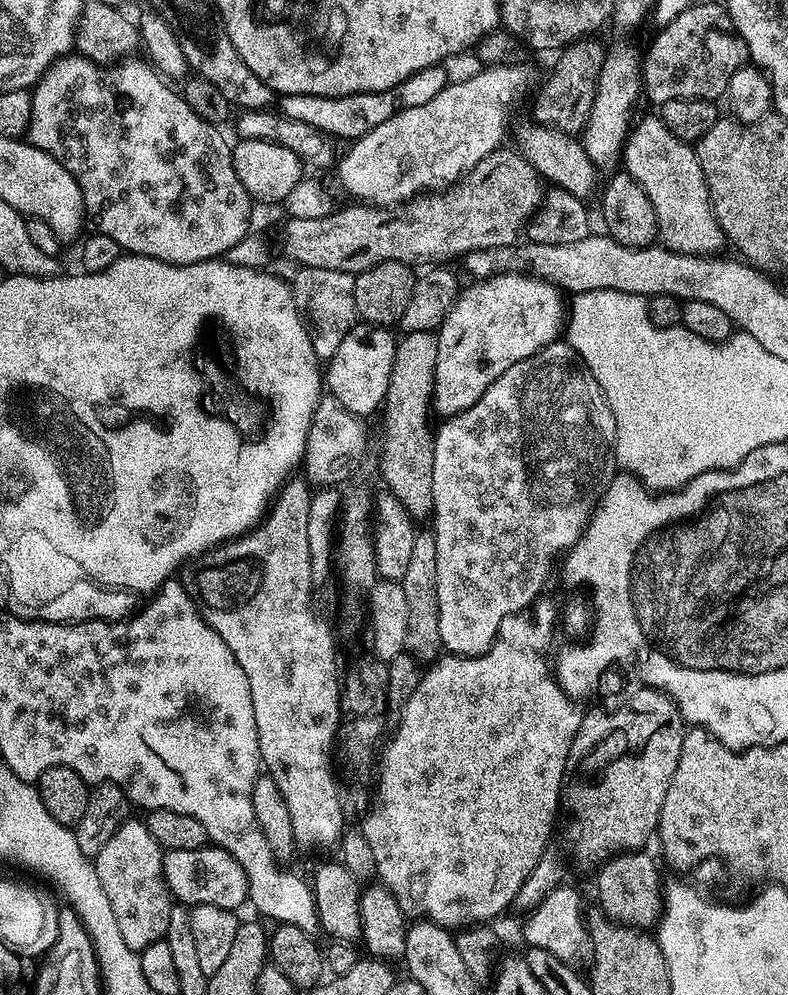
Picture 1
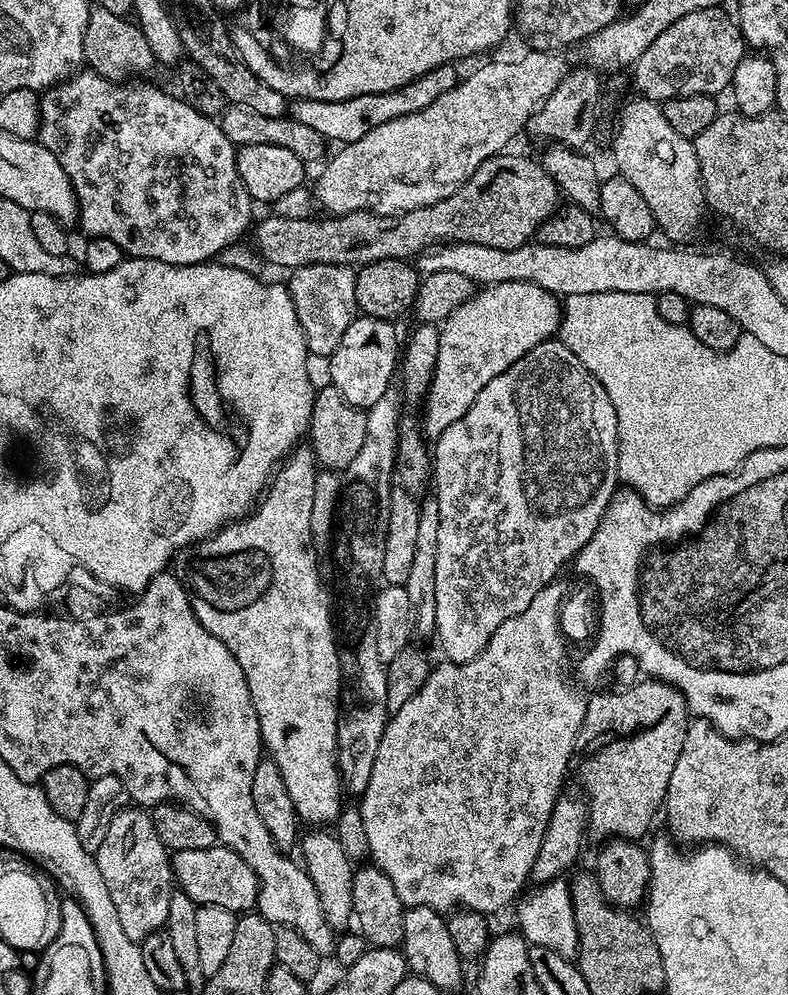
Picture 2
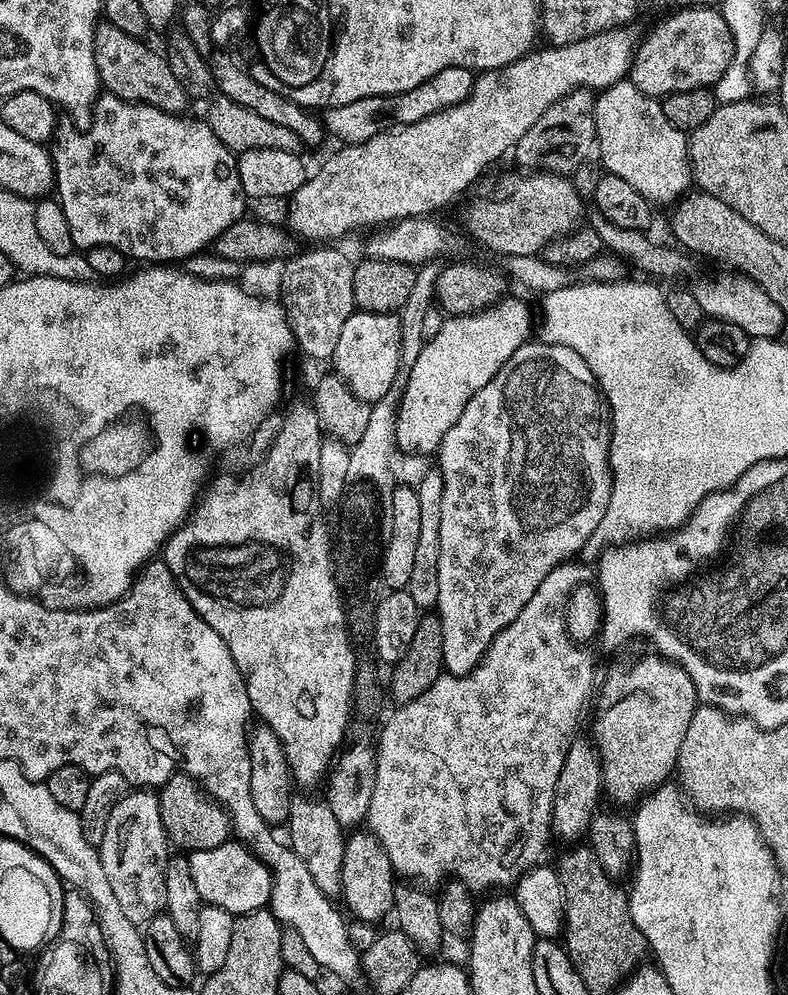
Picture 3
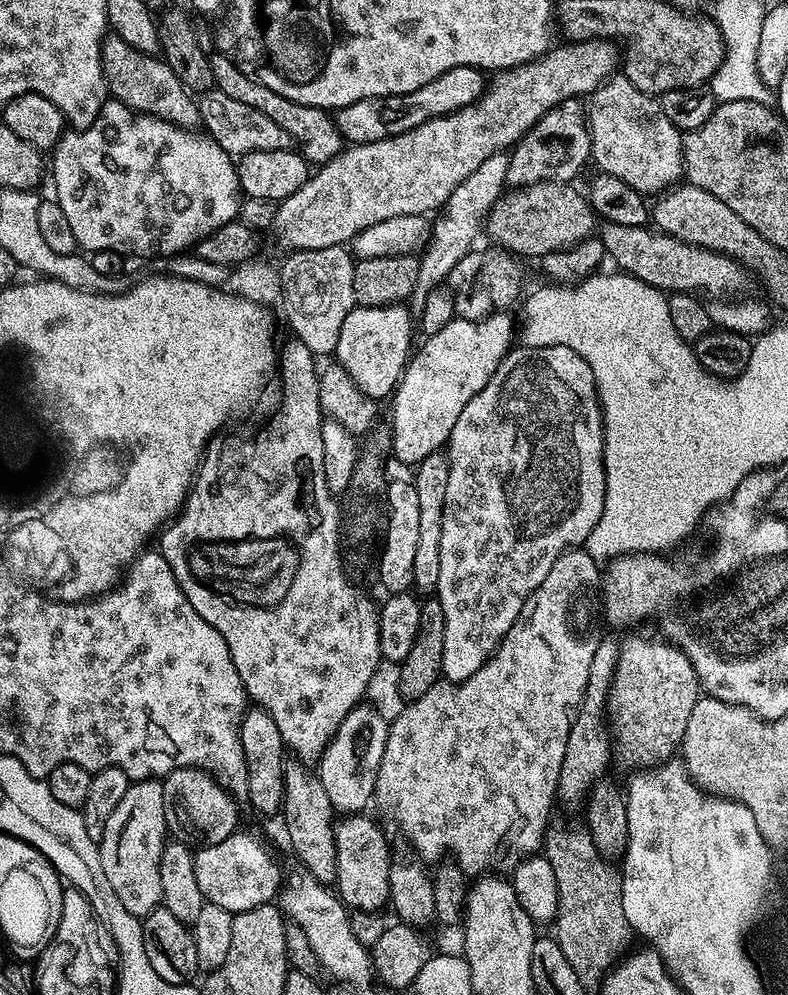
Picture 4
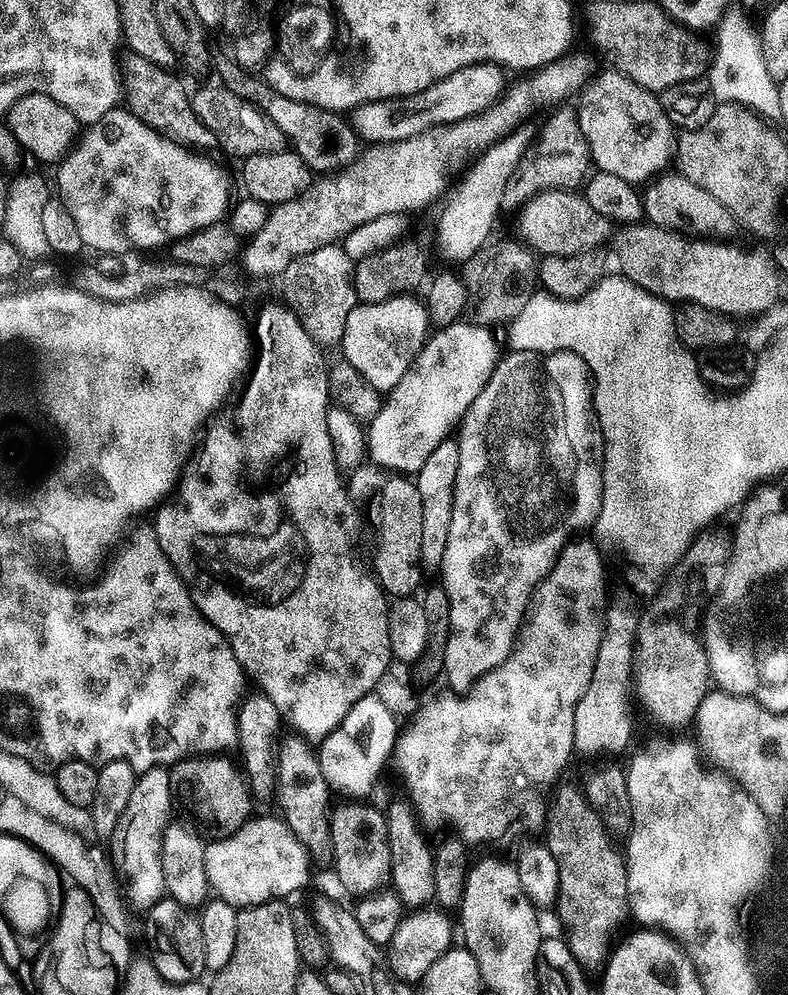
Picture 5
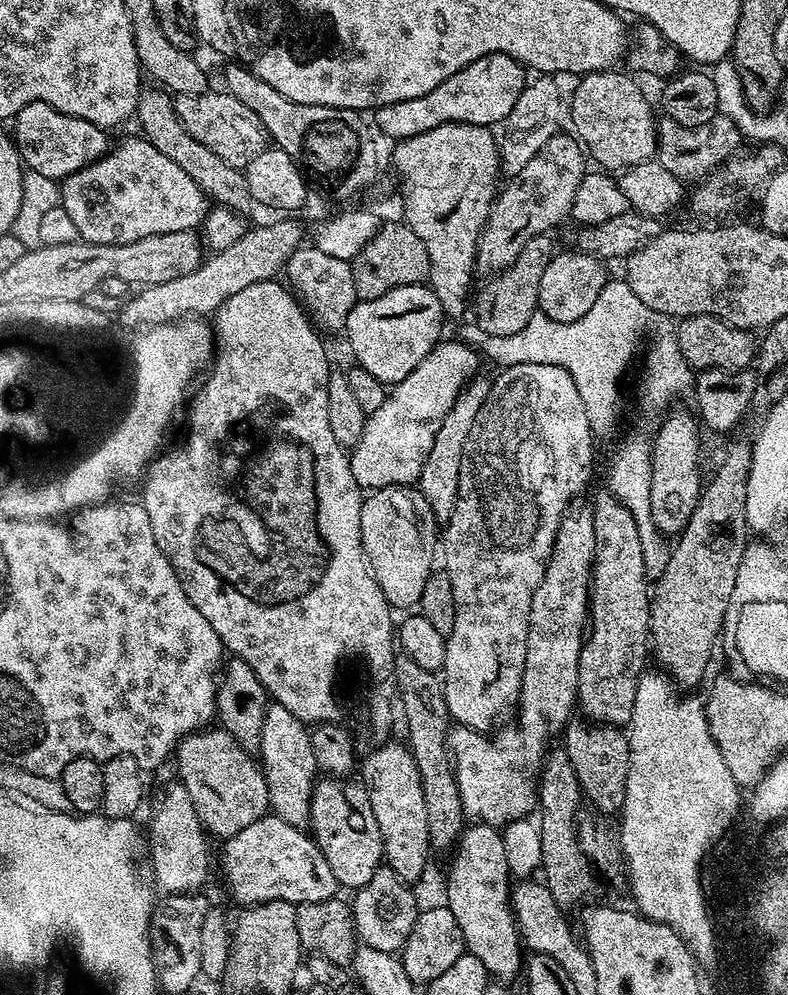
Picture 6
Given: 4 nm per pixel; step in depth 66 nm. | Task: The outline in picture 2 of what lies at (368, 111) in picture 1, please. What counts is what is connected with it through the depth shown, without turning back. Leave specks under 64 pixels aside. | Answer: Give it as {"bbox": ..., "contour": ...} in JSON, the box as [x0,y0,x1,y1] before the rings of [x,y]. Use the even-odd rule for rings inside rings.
{"bbox":[290,64,458,145],"contour":[[[443,64],[418,78],[414,78],[406,86],[402,86],[394,92],[383,92],[382,94],[362,94],[345,100],[326,102],[325,100],[298,100],[293,99],[290,104],[291,119],[310,126],[310,130],[318,130],[318,134],[324,137],[325,141],[337,140],[337,145],[353,144],[374,126],[382,126],[382,122],[390,122],[394,118],[402,118],[406,114],[414,114],[418,110],[426,110],[430,102],[442,98],[442,94],[449,92],[456,87],[458,77],[452,64]]]}

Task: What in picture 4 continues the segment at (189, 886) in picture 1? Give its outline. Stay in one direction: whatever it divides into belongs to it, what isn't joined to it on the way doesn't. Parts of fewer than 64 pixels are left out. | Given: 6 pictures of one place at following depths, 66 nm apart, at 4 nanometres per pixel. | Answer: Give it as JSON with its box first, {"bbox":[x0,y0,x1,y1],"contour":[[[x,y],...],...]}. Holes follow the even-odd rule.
{"bbox":[196,830,281,913],"contour":[[[238,830],[230,838],[217,844],[205,844],[196,852],[196,869],[198,870],[198,886],[202,886],[205,901],[214,906],[222,906],[222,910],[230,913],[254,910],[263,904],[271,904],[281,891],[280,868],[268,848],[256,836],[244,830]]]}

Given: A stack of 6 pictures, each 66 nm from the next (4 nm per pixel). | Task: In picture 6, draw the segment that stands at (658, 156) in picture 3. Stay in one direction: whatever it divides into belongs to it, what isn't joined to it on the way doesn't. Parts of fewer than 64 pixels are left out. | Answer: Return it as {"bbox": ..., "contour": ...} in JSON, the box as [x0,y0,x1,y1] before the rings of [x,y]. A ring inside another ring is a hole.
{"bbox":[572,70,658,170],"contour":[[[621,70],[606,72],[586,72],[579,77],[572,92],[572,124],[575,135],[586,149],[587,155],[597,160],[604,170],[623,170],[653,159],[658,152],[658,116],[652,113],[652,104],[644,97],[644,92]]]}

